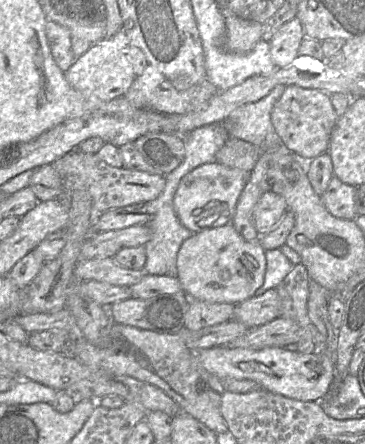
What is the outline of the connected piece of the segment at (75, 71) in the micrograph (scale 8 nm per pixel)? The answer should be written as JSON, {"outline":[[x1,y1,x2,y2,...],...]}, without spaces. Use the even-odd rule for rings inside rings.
{"outline":[[123,30,121,35,108,35,108,37,102,37,91,43,84,53,74,58,66,74,69,82,84,94,107,100,126,92,135,79,135,70,130,60,129,44,123,39]]}

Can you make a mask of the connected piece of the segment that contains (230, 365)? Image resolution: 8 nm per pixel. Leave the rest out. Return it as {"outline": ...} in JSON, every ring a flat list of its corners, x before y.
{"outline":[[309,280,307,315,310,322,316,327,322,335,325,349,320,354,302,354,297,351,289,351,282,347,266,347,260,350,246,348,229,348,226,346,214,346,197,351,198,360,201,365,210,373,216,375,220,380,225,378,249,379,260,384,262,389,272,393,280,394,288,398,300,401,314,401,319,403,322,397,328,392,334,377,334,367,336,363,337,349,337,330,335,330,328,316,329,292,314,280]]}

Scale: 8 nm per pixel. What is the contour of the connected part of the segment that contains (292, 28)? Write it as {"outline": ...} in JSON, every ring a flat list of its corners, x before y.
{"outline":[[298,18,283,24,270,40,270,53,277,67,288,66,299,55,304,29]]}

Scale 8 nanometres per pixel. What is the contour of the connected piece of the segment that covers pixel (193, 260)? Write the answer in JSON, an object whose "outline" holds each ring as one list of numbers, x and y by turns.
{"outline":[[232,223,194,233,177,254,176,278,191,299,236,305,254,296,266,270,265,250,258,240,246,241]]}

